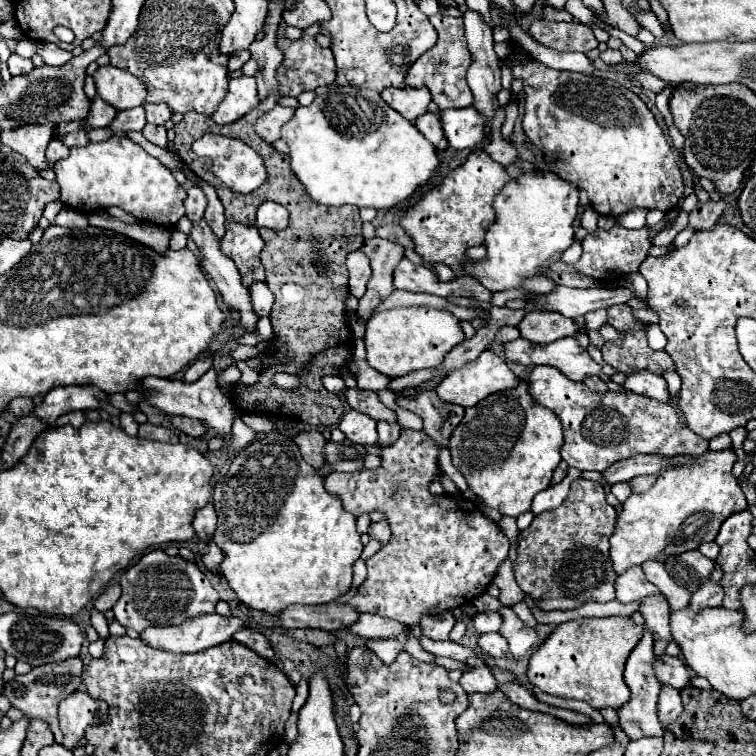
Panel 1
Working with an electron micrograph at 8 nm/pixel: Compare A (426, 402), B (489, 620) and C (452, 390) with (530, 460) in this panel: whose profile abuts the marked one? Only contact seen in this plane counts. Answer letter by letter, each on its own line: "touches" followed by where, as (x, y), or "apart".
A: touches (455, 427)
B: apart
C: touches (493, 392)

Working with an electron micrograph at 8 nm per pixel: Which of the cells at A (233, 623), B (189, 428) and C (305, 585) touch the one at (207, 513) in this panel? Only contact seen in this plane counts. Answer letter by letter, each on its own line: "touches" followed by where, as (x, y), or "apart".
A: apart
B: apart
C: touches (216, 519)

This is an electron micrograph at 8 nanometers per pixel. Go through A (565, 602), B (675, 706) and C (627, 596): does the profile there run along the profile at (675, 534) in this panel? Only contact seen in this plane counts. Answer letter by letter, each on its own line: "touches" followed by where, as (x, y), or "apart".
A: touches (609, 546)
B: apart
C: touches (628, 568)

